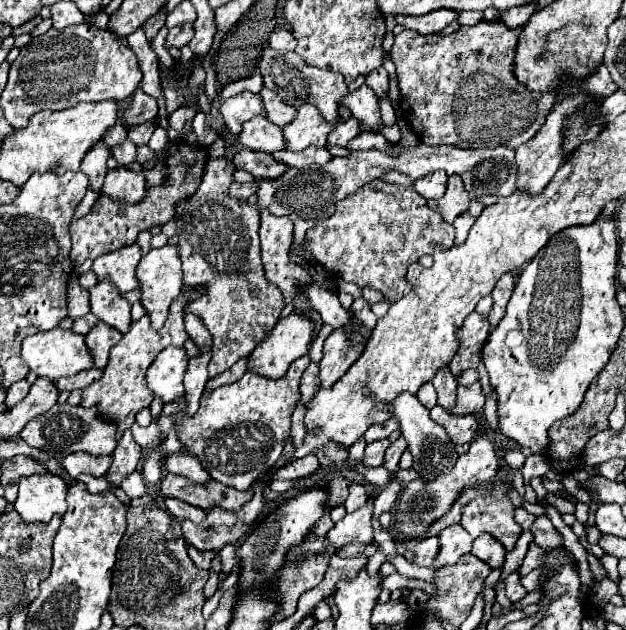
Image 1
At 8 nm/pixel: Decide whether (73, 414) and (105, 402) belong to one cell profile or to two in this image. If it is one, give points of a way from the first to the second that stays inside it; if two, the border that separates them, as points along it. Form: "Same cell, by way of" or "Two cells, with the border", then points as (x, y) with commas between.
Two cells, with the border (79, 405), (85, 409), (96, 408), (96, 416), (99, 416), (100, 420), (115, 424), (116, 440), (118, 442)

